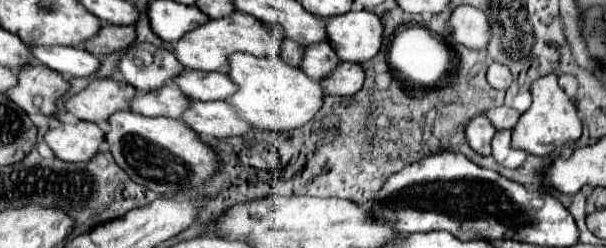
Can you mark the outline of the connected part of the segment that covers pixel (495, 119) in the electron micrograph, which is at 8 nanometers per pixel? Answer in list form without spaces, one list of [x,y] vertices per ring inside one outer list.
[[[497,106],[497,108],[491,108],[485,116],[493,122],[495,130],[511,130],[517,124],[521,114],[517,110],[507,108],[507,106]]]

